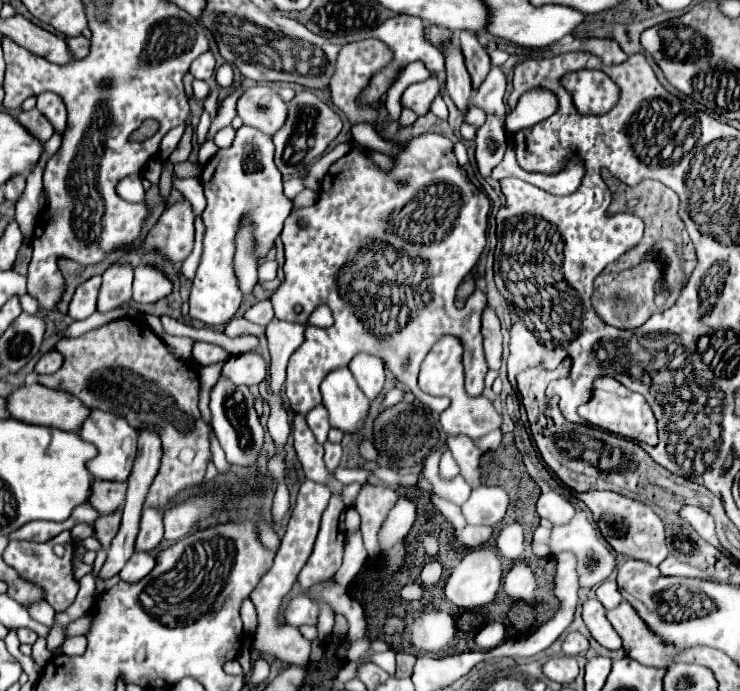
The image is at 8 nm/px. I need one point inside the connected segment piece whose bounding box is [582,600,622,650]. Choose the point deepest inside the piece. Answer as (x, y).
(594, 614)

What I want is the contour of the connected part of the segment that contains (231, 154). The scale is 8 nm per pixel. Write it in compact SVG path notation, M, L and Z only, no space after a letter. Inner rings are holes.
M240 126L230 148L220 148L204 166L200 174L204 194L208 200L206 210L202 212L204 222L204 250L200 264L194 276L192 294L190 294L190 318L198 318L204 324L228 324L236 310L240 308L242 294L232 268L234 258L234 238L238 232L240 218L248 214L256 230L256 252L258 258L264 258L266 252L274 246L276 238L282 232L282 224L292 210L290 200L284 200L282 194L282 174L274 164L274 144L270 136L252 128Z

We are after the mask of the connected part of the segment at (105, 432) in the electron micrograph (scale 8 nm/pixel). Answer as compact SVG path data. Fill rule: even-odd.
M90 410L88 418L84 420L84 426L80 426L78 434L80 434L80 438L84 438L84 442L90 442L98 448L96 458L88 460L88 472L94 478L124 482L130 476L132 464L136 458L136 430L124 418L120 418L112 412Z

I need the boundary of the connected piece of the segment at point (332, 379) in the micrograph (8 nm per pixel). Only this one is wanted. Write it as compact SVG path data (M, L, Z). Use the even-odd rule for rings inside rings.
M336 368L322 382L322 400L330 412L330 424L344 432L358 432L368 414L370 400L360 392L352 372Z

